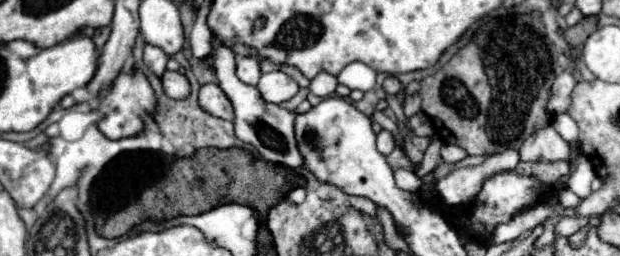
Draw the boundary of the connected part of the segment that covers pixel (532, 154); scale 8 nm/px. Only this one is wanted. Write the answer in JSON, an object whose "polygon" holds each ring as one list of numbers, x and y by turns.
{"polygon":[[553,125,533,131,521,145,523,161,559,161,559,159,569,161,569,155,571,155,569,143,559,137]]}

